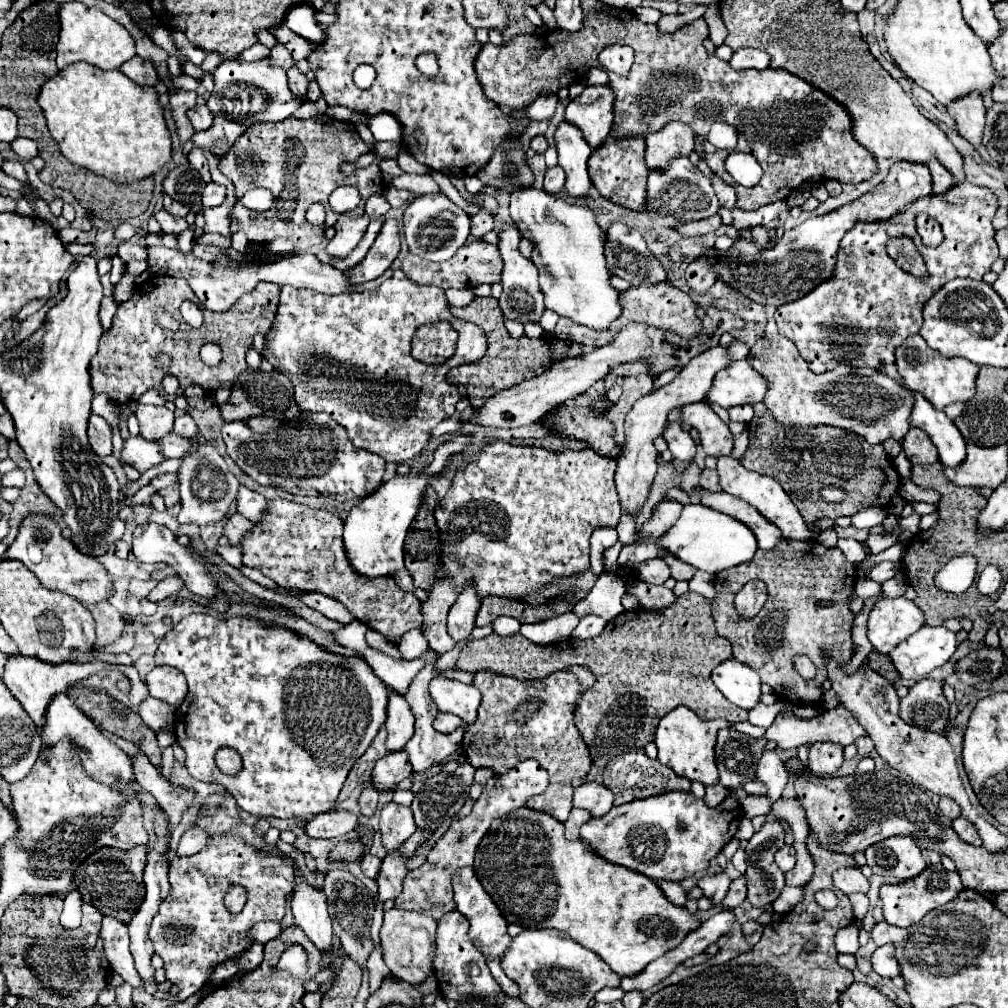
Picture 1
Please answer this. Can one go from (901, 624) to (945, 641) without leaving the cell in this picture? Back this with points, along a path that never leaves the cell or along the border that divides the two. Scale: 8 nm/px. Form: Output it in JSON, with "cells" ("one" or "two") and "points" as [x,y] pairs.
{"cells":"two","points":[[889,655],[901,642],[904,642],[907,638],[909,638],[909,636],[912,636],[915,632],[918,632],[922,627],[925,626]]}

